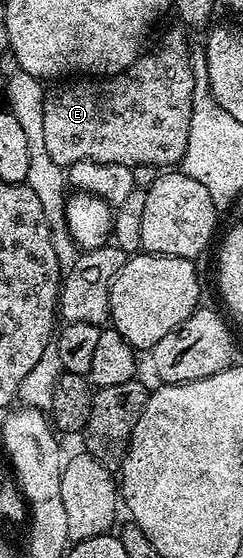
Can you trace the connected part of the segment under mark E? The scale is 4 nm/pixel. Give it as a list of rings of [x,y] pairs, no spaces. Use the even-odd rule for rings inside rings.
[[[177,28],[171,29],[162,38],[158,48],[142,51],[126,72],[104,78],[73,78],[53,86],[58,88],[50,87],[46,91],[43,138],[47,151],[59,167],[68,169],[69,165],[80,160],[115,162],[131,169],[140,164],[150,164],[159,170],[180,165],[187,150],[187,134],[191,134],[193,71],[189,61],[190,41],[185,41],[186,33]]]

